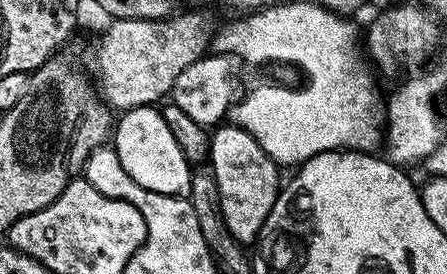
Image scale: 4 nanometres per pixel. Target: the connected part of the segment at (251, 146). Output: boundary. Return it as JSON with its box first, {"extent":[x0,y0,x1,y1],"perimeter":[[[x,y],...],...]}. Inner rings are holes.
{"extent":[208,122,280,244],"perimeter":[[[227,122],[213,128],[208,167],[220,189],[220,209],[224,213],[224,225],[228,225],[228,233],[232,233],[238,243],[253,244],[264,221],[268,221],[272,205],[276,205],[280,190],[279,164],[268,157],[264,149],[260,149],[252,133],[248,133],[243,127],[237,127],[235,123]]]}

